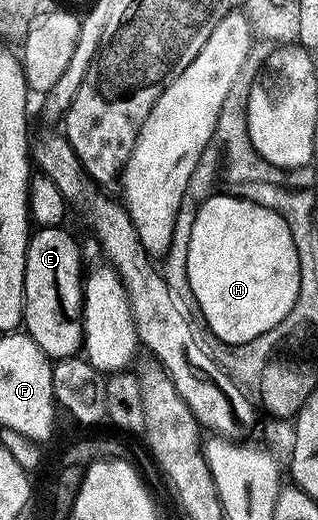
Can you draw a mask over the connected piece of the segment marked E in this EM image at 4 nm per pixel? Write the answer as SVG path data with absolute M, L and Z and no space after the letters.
M61 225L35 229L26 249L22 326L51 360L75 357L83 349L82 254L78 242Z

